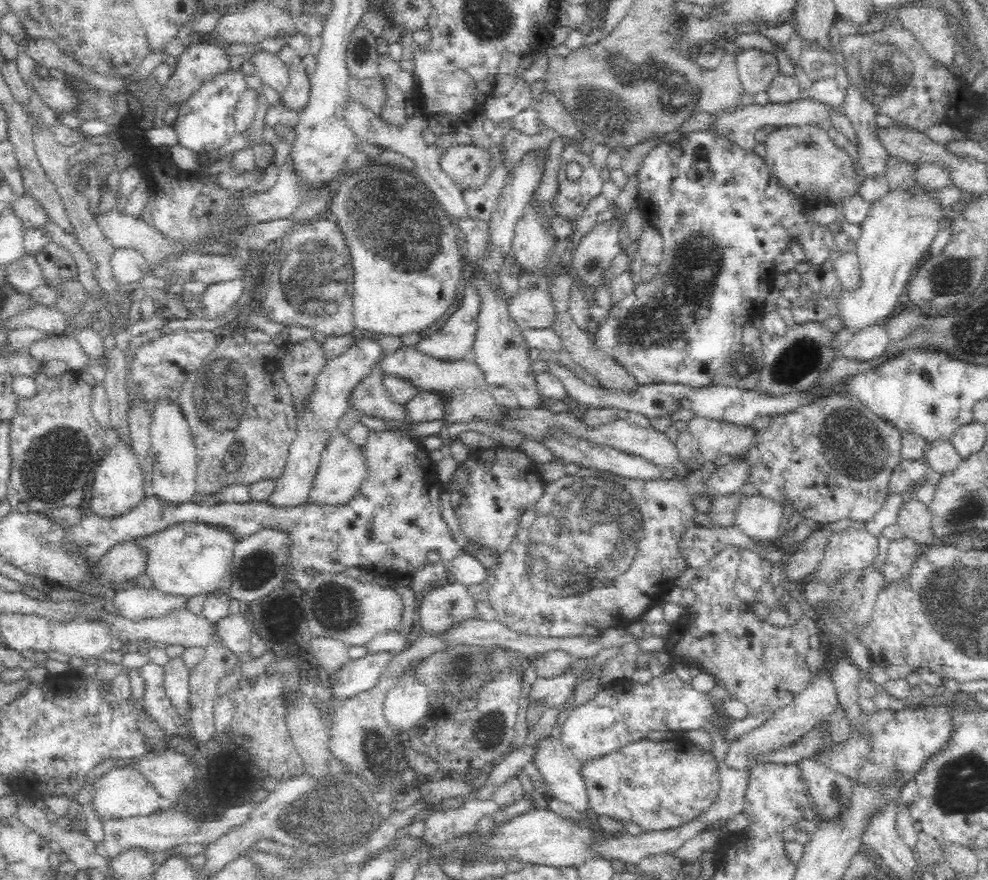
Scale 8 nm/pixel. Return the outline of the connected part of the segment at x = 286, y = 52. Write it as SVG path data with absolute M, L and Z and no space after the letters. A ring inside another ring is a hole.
M286 46L279 53L279 56L289 70L287 86L281 93L282 105L287 110L300 116L310 102L310 94L312 94L311 78L304 66L301 65L300 56L292 48Z

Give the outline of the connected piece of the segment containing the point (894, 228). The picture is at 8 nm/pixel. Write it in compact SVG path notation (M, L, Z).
M920 187L910 194L889 192L869 207L855 247L859 262L858 282L854 288L843 286L834 300L841 328L849 332L850 337L878 326L882 320L889 320L898 298L906 292L918 262L928 257L930 244L945 221L941 216L942 206L925 193Z

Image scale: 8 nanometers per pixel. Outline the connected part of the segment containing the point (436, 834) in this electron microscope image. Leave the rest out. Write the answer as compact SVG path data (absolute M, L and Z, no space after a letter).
M470 798L460 802L456 808L436 808L425 815L423 838L432 844L440 844L450 836L472 832L485 815L493 816L498 806L494 801Z

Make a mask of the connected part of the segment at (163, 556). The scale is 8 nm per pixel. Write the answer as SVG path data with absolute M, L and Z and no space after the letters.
M194 520L172 524L162 531L139 537L132 541L132 544L135 544L135 548L138 548L140 555L143 556L143 573L152 582L153 589L168 595L190 597L196 594L206 595L226 586L231 574L233 551L238 541L238 534L232 529L226 529L224 525L210 525L204 521Z

